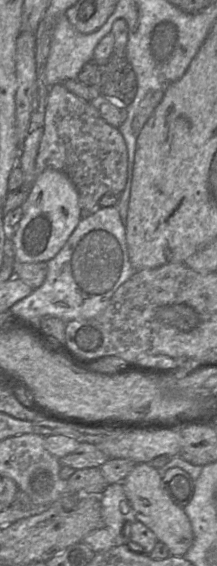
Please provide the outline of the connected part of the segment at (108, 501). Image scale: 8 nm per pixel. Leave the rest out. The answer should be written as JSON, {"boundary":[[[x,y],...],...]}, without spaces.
{"boundary":[[[121,482],[109,484],[99,496],[102,518],[109,531],[115,533],[117,545],[123,544],[123,529],[126,523],[136,521],[133,507],[128,500]]]}

